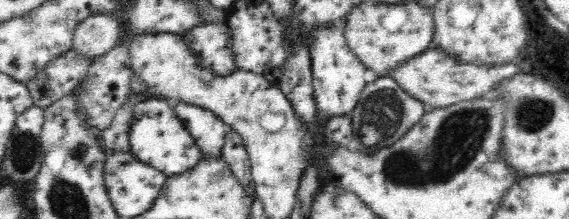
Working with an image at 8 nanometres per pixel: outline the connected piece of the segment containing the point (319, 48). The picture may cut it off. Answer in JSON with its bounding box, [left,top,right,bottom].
[309,24,371,122]

